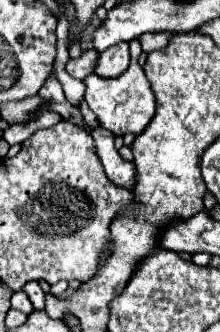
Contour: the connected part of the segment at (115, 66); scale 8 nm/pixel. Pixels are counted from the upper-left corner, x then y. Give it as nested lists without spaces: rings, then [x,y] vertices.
[[[120,42],[100,54],[96,74],[102,74],[104,78],[116,78],[128,66],[130,66],[130,48],[128,48],[128,42]]]

